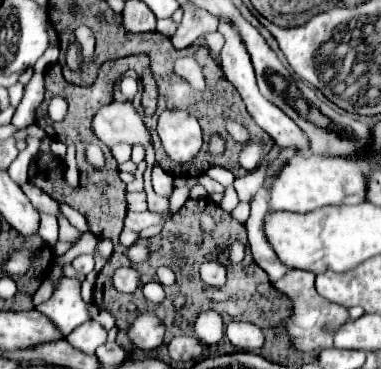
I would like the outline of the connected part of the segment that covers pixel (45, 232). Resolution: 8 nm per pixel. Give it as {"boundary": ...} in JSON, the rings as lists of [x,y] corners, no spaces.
{"boundary":[[[39,214],[39,236],[49,244],[55,246],[57,242],[57,218],[51,214]]]}

